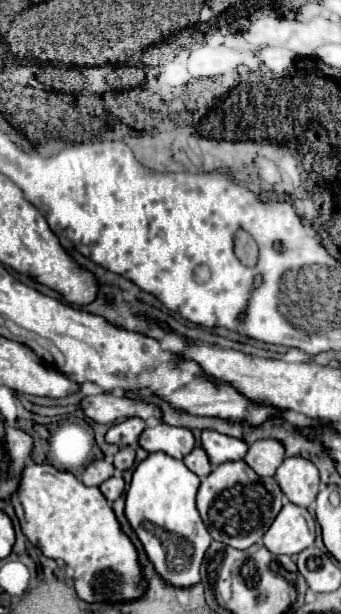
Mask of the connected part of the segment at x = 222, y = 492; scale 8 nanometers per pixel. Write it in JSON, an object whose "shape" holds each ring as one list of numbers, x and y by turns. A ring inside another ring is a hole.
{"shape":[[231,461,217,465,203,481,197,493,197,509,215,541,233,549,247,549,261,541,281,511,283,493,275,477,257,475,245,461]]}

